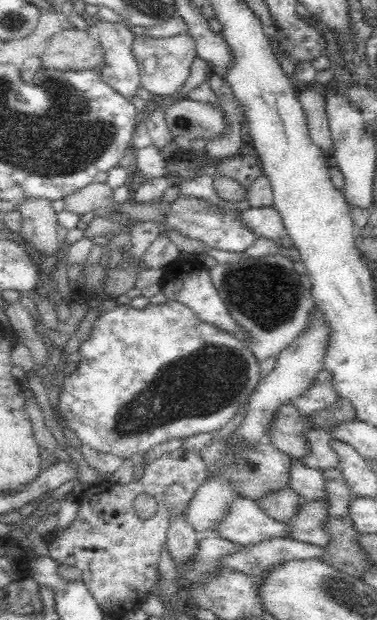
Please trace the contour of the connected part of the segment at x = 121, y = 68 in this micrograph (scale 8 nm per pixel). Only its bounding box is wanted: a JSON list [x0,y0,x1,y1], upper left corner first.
[91,21,141,102]

